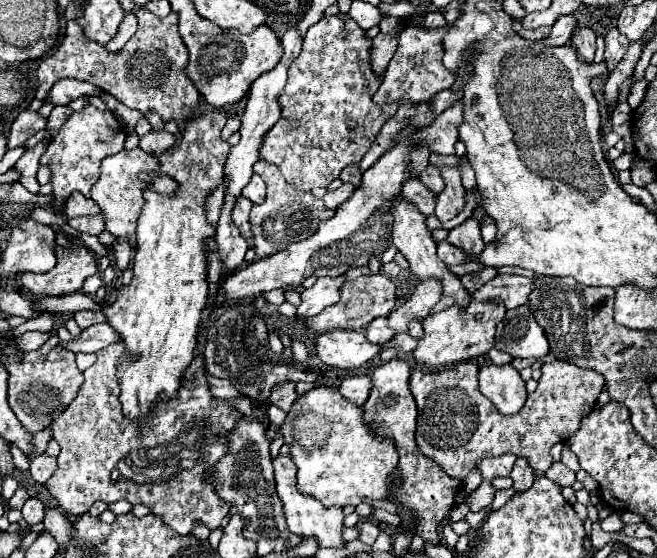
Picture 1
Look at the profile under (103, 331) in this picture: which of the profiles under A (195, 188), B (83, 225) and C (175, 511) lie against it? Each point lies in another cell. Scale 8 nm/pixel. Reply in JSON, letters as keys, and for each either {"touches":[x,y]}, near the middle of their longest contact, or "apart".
{"A":{"touches":[113,329]},"B":"apart","C":{"touches":[106,346]}}

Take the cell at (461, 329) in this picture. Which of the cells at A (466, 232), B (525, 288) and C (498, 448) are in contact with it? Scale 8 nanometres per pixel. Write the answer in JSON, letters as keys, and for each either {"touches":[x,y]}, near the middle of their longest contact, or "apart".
{"A":"apart","B":{"touches":[490,300]},"C":{"touches":[443,367]}}

